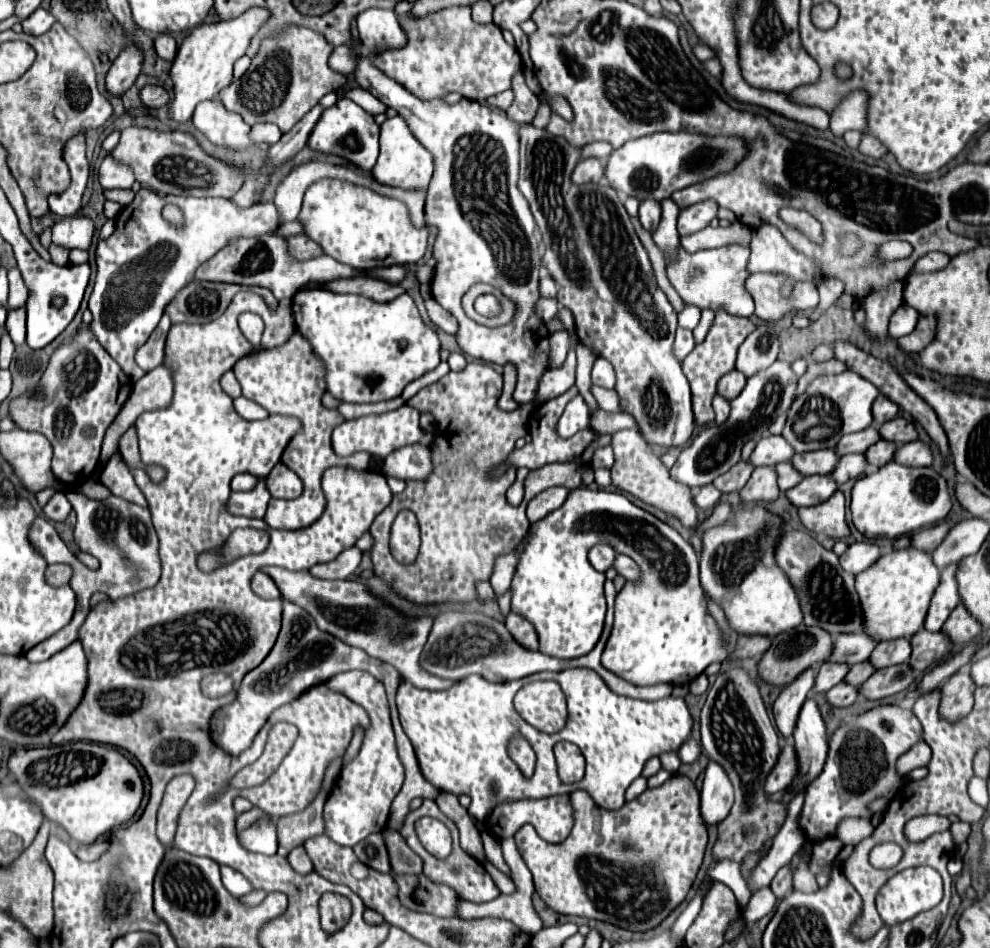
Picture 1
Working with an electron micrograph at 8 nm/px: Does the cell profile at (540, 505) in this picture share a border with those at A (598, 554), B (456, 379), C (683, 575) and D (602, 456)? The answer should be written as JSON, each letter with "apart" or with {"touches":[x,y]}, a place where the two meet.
{"A":"apart","B":{"touches":[539,493]},"C":{"touches":[553,510]},"D":"apart"}

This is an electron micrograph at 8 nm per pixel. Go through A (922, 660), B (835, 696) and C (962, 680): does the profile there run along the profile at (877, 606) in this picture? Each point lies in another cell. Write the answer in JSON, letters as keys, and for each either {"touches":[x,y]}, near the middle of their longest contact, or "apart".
{"A":{"touches":[915,633]},"B":"apart","C":"apart"}

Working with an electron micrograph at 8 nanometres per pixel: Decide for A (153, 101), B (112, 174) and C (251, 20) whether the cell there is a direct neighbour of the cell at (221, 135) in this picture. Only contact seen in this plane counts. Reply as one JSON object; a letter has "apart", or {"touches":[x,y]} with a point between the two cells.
{"A":"apart","B":"apart","C":{"touches":[200,103]}}

